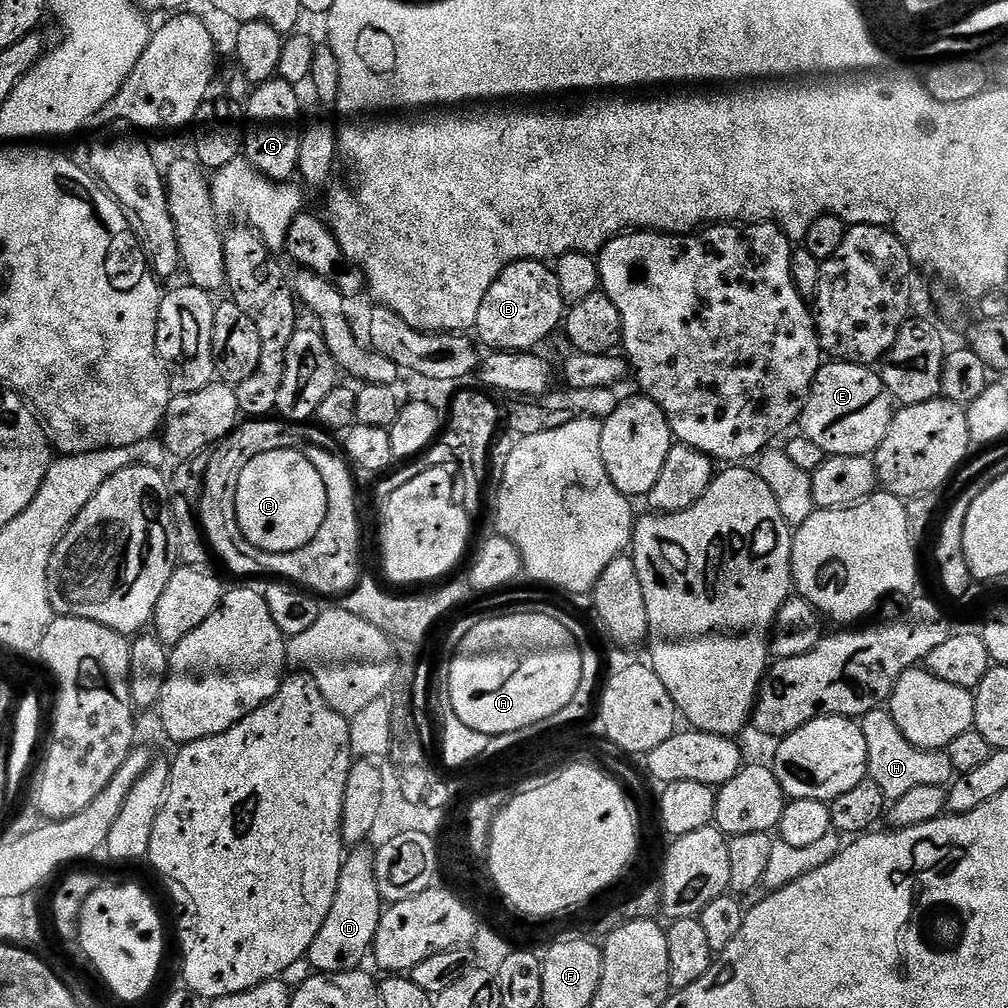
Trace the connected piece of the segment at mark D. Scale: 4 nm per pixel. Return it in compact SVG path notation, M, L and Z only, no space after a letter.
M356 846L344 857L344 865L338 874L338 890L334 894L334 906L330 906L330 914L326 914L326 922L322 922L322 930L318 930L318 938L310 946L306 957L307 963L312 963L317 973L354 972L361 967L365 959L369 959L372 943L376 940L376 931L380 925L382 901L378 890L376 877L376 853L368 846Z

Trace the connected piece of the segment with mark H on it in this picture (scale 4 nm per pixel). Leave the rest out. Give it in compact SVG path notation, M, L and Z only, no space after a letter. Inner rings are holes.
M883 707L870 710L858 720L862 734L866 738L866 758L868 759L867 779L873 780L882 790L885 801L891 802L902 798L918 786L951 785L954 773L950 766L947 751L919 748L910 743L906 734L898 730L891 712Z

